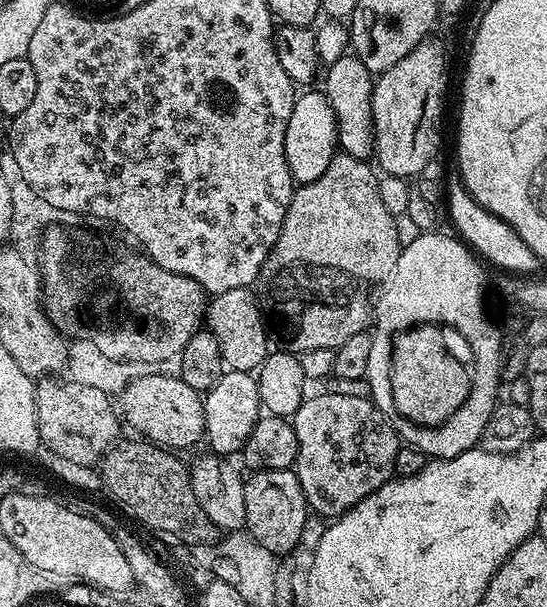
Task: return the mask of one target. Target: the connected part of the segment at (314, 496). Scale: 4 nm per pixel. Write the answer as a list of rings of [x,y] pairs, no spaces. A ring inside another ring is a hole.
[[[319,395],[319,399],[307,399],[292,417],[297,440],[297,463],[295,472],[299,487],[303,487],[305,502],[318,517],[336,519],[346,513],[355,503],[367,499],[379,487],[383,487],[394,476],[395,455],[403,442],[393,429],[390,418],[373,405],[369,397],[359,395]]]

